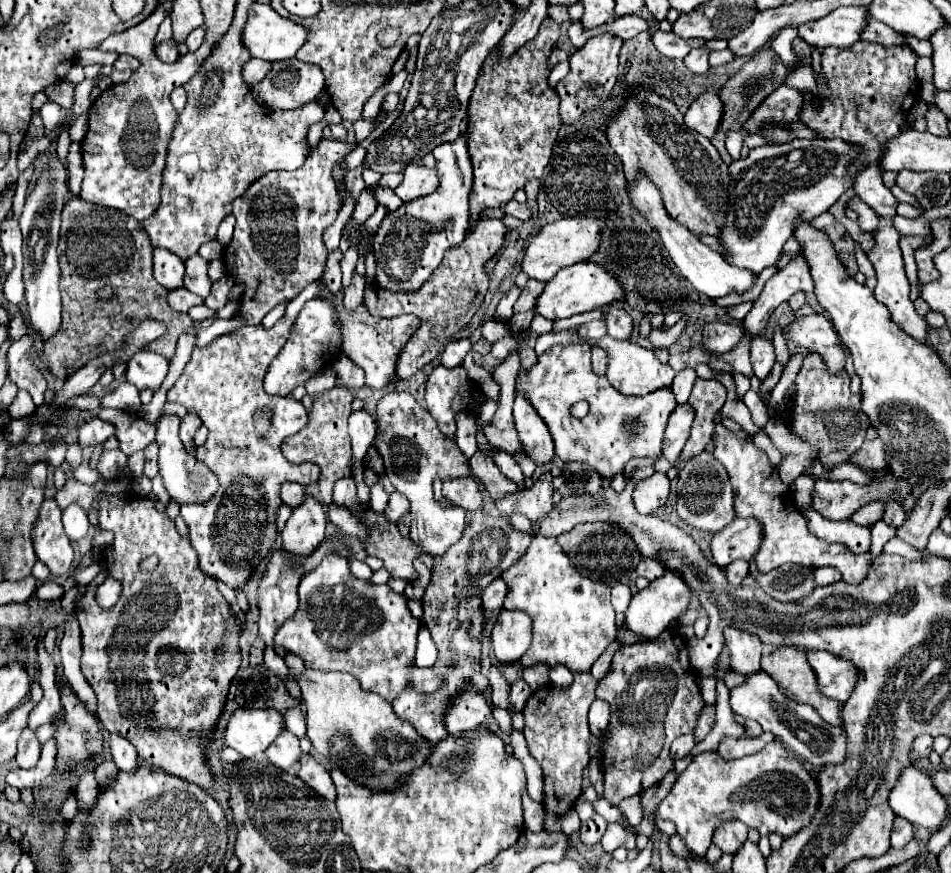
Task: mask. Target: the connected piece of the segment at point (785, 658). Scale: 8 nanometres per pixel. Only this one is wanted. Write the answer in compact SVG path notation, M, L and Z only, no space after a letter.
M781 646L773 654L767 654L767 656L761 658L761 668L777 682L779 690L787 698L793 698L795 702L813 706L825 722L829 722L833 726L839 726L839 710L841 710L841 704L835 702L835 700L823 698L823 694L819 694L819 688L817 688L817 682L815 682L815 674L813 674L813 670L811 670L811 666L807 662L805 648L803 646Z

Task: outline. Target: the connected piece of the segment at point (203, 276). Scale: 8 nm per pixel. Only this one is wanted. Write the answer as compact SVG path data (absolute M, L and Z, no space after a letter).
M199 254L187 258L185 260L183 286L189 292L193 292L193 294L197 294L201 298L209 296L209 292L211 292L211 280L207 276L207 270L209 270L209 262L205 258L201 258Z

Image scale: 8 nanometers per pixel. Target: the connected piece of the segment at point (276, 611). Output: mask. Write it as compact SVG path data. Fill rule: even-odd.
M331 534L331 536L327 536L327 538L317 546L317 550L315 550L309 558L305 558L305 560L293 556L293 554L287 552L283 546L277 548L277 550L273 550L271 560L269 560L269 564L267 564L265 572L263 572L263 578L261 578L259 586L257 586L259 636L263 638L265 644L273 644L275 630L279 630L279 626L281 626L287 618L291 618L291 614L295 614L295 610L297 610L297 606L299 606L297 588L299 588L301 578L303 578L307 572L311 572L315 566L319 566L319 562L321 562L327 554L333 554L333 552L337 552L337 554L343 556L345 560L353 560L353 554L349 552L347 540L345 540L343 534Z

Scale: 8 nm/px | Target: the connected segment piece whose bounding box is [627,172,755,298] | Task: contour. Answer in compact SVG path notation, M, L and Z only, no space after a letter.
M639 172L633 182L627 182L627 194L629 194L631 204L649 222L653 232L659 234L659 238L661 238L663 246L667 248L671 260L677 264L681 274L695 286L695 290L699 290L701 294L705 294L709 298L719 298L719 296L725 296L725 294L731 294L731 292L741 294L741 292L745 292L747 288L753 286L755 278L753 278L753 274L749 270L741 270L741 268L735 268L735 266L727 264L719 252L715 252L709 246L705 246L683 224L679 224L675 218L669 216L669 212L663 206L659 188L655 188L655 184L647 178L645 172Z

